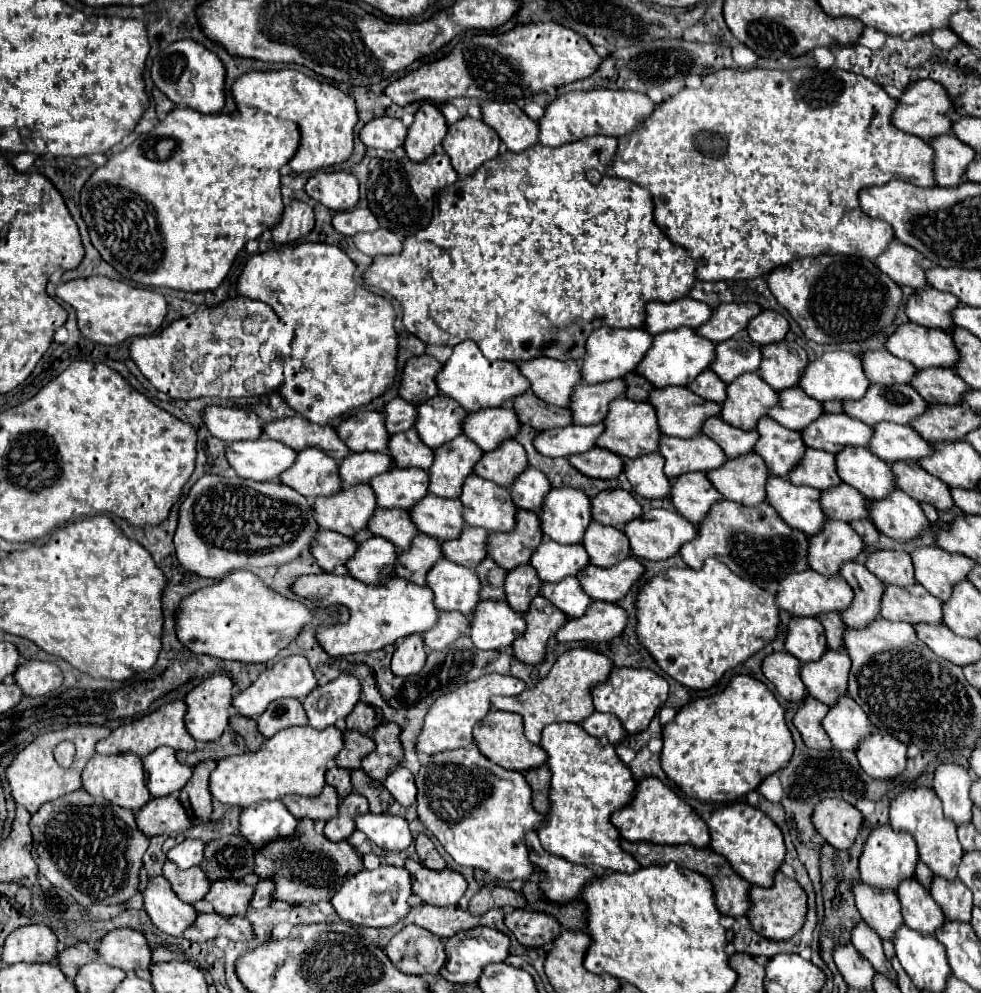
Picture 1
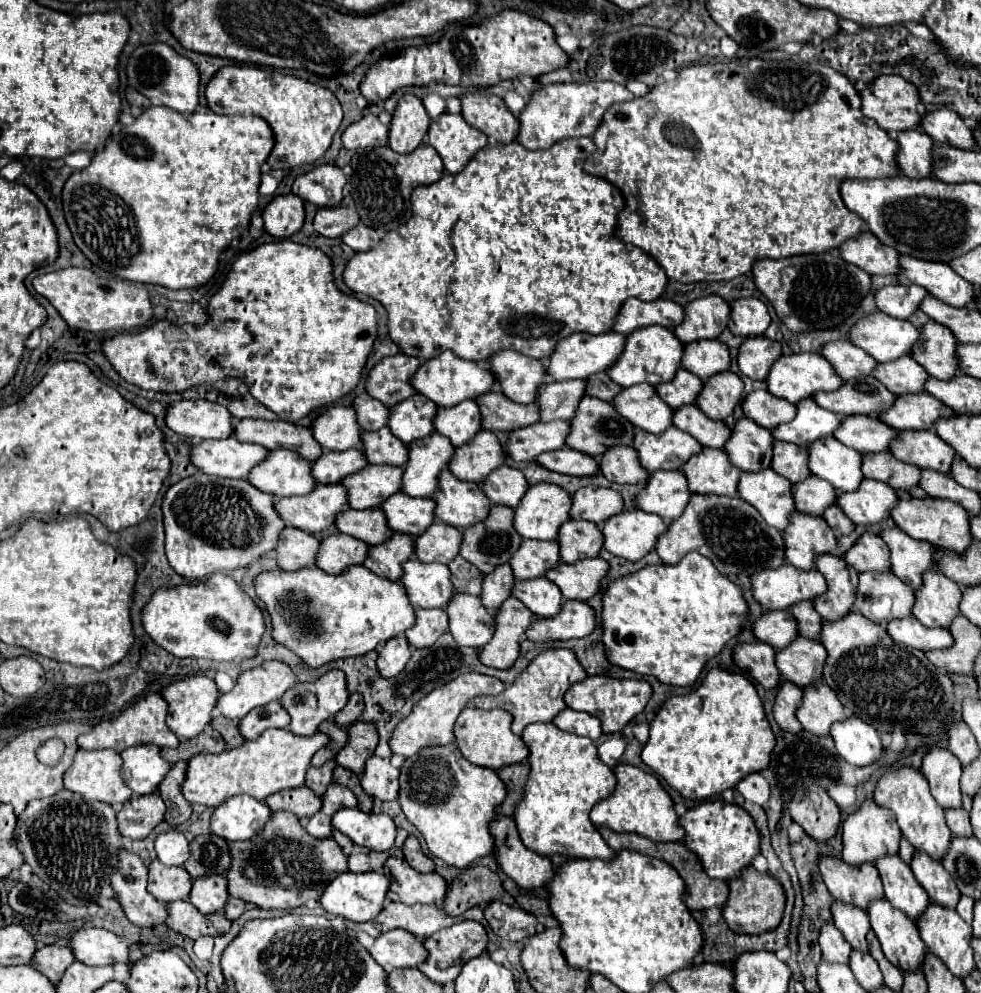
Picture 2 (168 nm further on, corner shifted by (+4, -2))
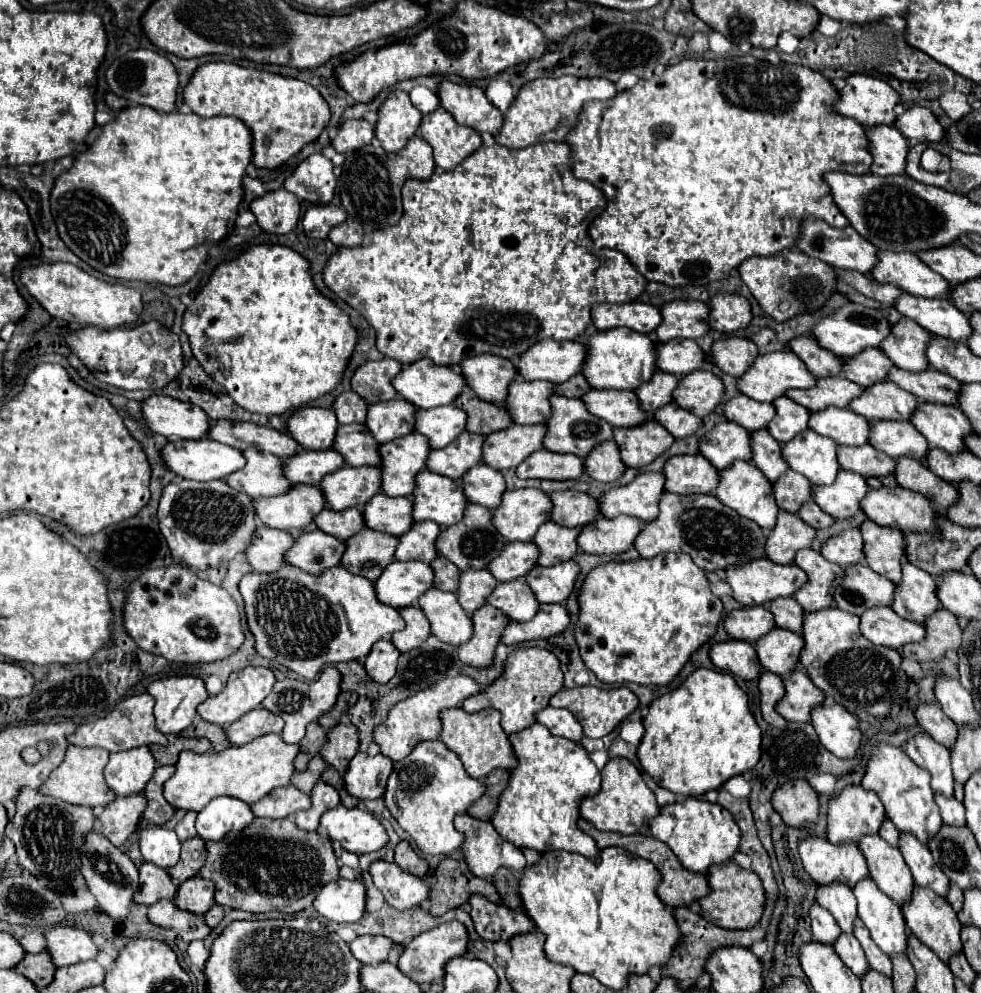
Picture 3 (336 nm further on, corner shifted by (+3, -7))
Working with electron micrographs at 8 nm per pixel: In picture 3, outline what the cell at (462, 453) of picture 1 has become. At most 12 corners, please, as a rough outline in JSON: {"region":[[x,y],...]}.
{"region":[[412,432],[382,444],[382,492],[412,496],[428,438]]}

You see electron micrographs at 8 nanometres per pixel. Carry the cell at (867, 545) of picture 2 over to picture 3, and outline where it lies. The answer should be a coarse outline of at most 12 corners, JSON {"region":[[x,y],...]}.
{"region":[[844,530],[820,554],[846,568],[862,562],[862,534]]}

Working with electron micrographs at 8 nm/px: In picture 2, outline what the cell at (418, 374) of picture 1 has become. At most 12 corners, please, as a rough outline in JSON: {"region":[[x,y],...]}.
{"region":[[385,357],[369,373],[367,393],[387,407],[415,395],[421,359]]}

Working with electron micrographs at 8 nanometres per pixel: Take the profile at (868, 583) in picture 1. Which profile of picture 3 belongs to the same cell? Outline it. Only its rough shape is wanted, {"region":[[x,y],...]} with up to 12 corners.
{"region":[[800,550],[794,564],[808,574],[796,590],[804,612],[834,606],[844,570],[820,552]]}

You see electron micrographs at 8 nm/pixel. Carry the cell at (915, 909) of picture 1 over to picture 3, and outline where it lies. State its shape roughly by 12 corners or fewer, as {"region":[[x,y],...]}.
{"region":[[860,838],[870,878],[900,906],[914,878],[900,850]]}

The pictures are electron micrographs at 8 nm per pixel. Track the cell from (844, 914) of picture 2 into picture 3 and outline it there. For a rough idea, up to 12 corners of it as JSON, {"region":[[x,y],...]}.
{"region":[[818,884],[816,902],[852,932],[858,916],[852,888]]}

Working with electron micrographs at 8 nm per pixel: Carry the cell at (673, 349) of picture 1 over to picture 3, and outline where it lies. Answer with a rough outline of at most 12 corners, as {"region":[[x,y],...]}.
{"region":[[614,328],[586,340],[592,388],[636,390],[656,370],[646,334]]}

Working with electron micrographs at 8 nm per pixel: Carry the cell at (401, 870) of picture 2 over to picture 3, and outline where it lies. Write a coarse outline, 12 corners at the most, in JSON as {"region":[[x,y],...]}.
{"region":[[384,860],[370,864],[374,886],[398,910],[416,908],[430,882]]}

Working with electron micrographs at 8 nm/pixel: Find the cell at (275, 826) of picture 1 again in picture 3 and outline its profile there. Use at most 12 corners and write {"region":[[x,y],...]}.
{"region":[[214,798],[196,816],[202,840],[220,840],[254,820],[236,798]]}

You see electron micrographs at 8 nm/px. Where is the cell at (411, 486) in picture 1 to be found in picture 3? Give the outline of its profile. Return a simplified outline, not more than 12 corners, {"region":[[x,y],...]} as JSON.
{"region":[[342,466],[320,482],[332,510],[362,510],[380,468]]}

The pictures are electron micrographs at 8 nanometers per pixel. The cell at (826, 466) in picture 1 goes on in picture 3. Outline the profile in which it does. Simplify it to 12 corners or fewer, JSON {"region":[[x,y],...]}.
{"region":[[766,428],[752,432],[752,464],[770,482],[788,470]]}

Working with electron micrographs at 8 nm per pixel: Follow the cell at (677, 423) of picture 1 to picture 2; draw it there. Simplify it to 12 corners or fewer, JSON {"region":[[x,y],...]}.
{"region":[[655,387],[623,389],[615,409],[635,427],[663,433],[671,427],[669,405]]}

